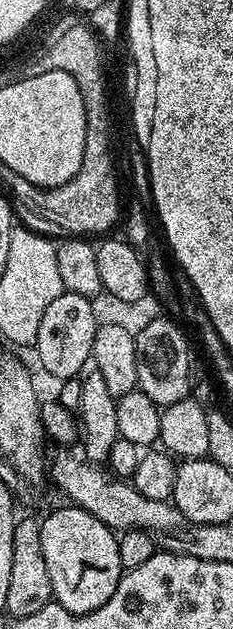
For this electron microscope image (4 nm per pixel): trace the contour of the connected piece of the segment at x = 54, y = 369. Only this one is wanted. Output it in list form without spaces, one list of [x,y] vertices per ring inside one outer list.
[[[65,291],[57,295],[57,299],[53,299],[53,303],[49,303],[45,310],[33,352],[39,356],[40,367],[49,376],[59,377],[58,379],[78,378],[88,368],[97,328],[91,300],[90,297]]]

